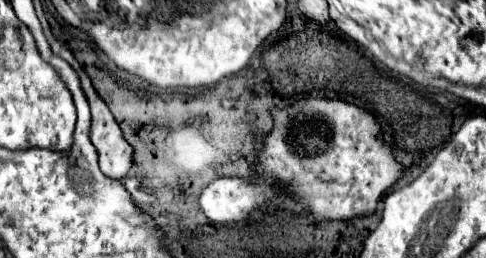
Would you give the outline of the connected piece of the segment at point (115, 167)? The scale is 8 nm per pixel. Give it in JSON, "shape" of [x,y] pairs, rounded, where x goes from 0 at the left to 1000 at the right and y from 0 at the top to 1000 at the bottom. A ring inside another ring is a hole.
{"shape":[[[144,233],[144,256],[165,295],[169,349],[189,419],[185,543],[206,597],[206,659],[226,690],[251,698],[276,636],[276,574],[259,550],[243,473],[235,473],[230,434],[222,426],[214,388],[198,364],[198,349],[189,341],[189,318],[185,318],[181,287],[169,271],[169,256],[160,240],[152,248],[148,233]]]}

